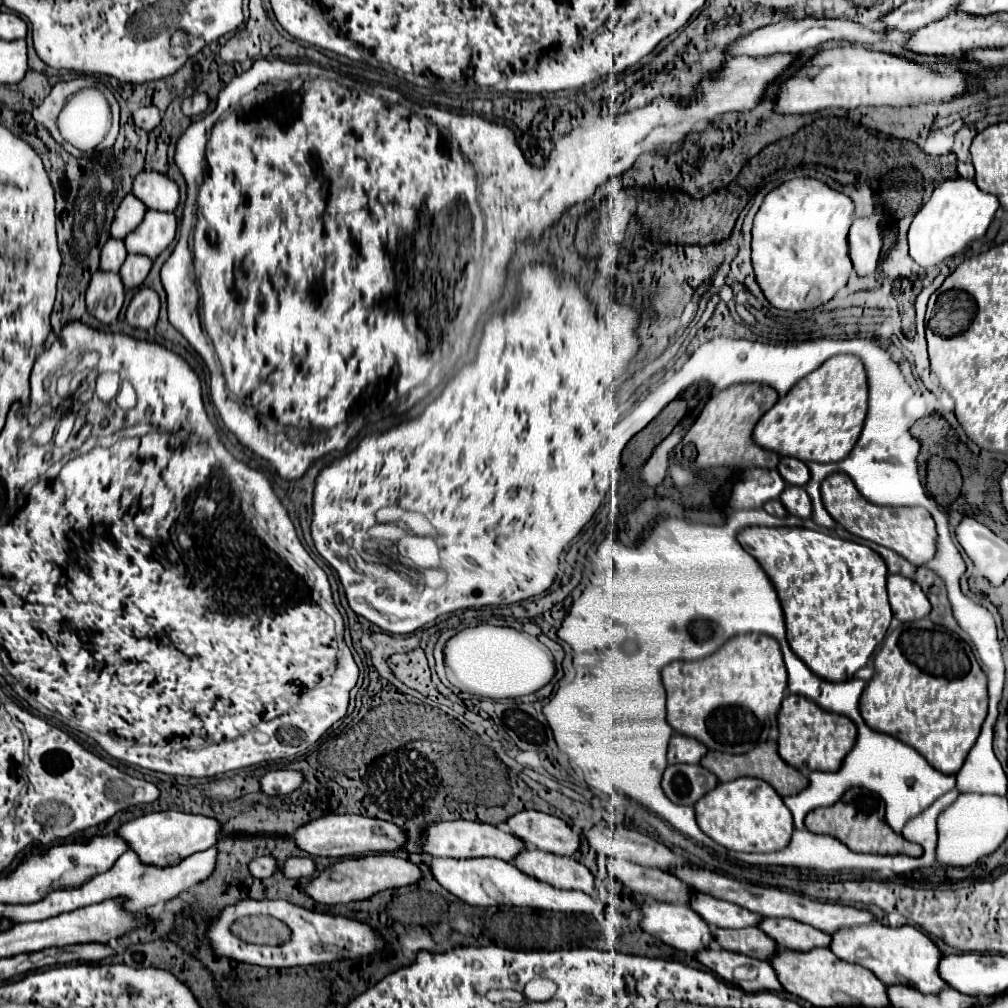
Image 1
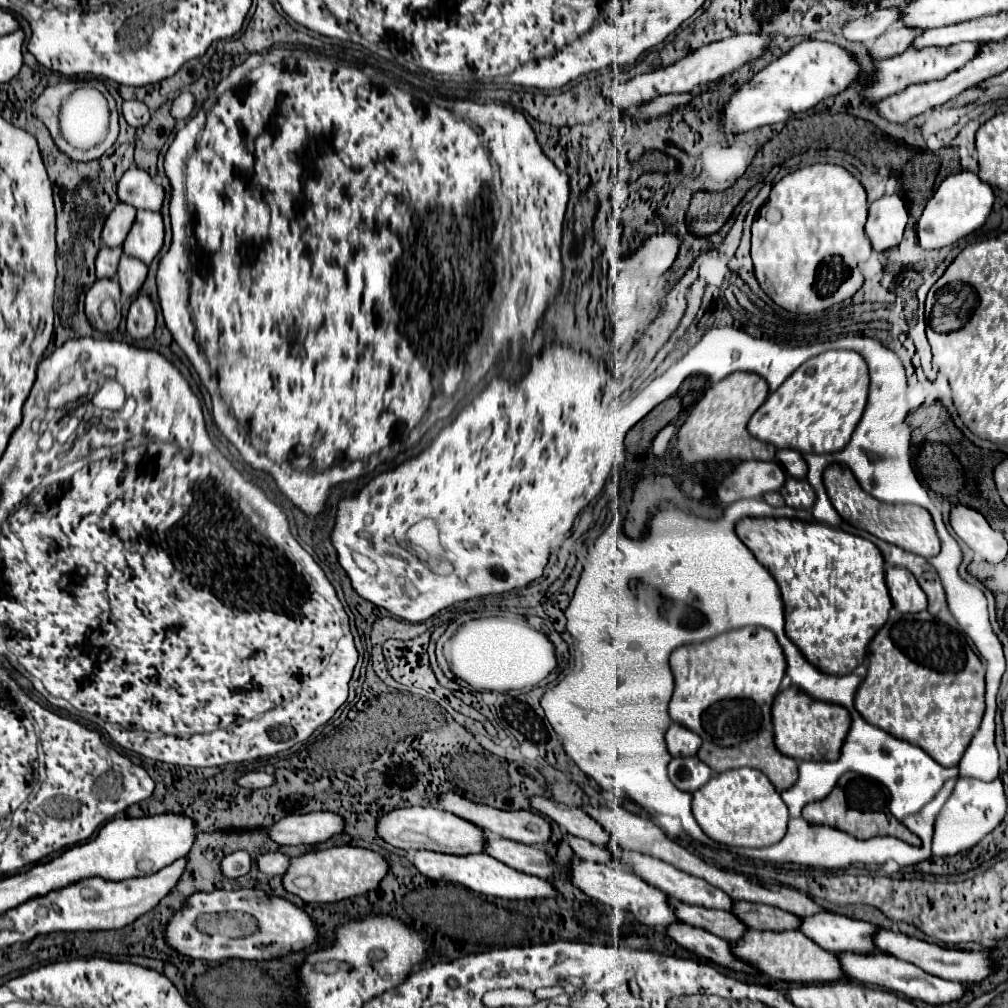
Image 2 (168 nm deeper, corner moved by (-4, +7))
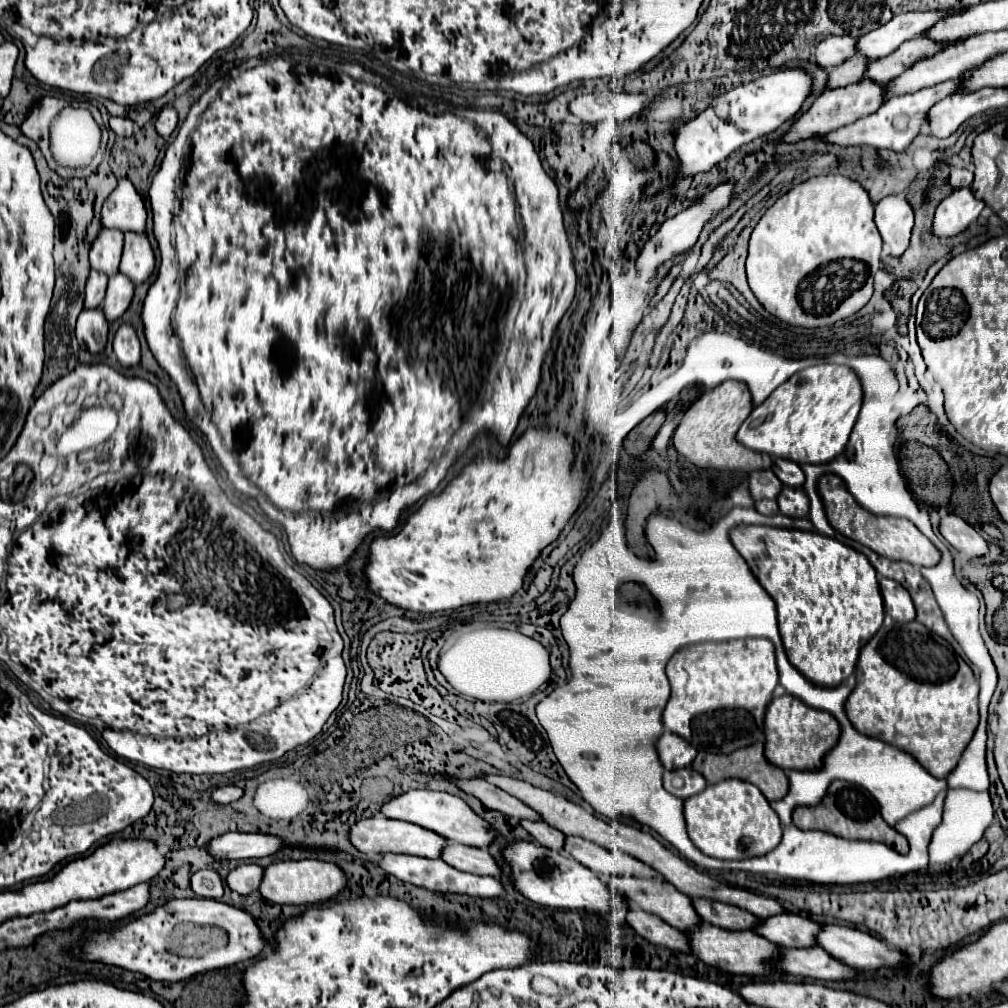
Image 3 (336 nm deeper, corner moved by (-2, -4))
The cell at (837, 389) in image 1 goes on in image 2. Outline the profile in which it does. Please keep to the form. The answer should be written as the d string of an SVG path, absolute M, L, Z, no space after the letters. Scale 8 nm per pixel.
M826 351L818 357L812 357L798 367L796 373L786 379L786 383L774 391L764 405L752 415L748 431L752 437L770 443L778 449L794 449L800 453L834 453L840 451L852 437L868 397L868 365L864 357L856 351Z

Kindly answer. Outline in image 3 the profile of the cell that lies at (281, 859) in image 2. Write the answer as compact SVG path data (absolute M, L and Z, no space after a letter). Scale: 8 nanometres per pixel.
M242 864L238 868L234 868L226 878L226 886L232 890L232 892L238 892L242 896L258 890L260 886L260 880L262 880L262 868L256 866L256 864Z

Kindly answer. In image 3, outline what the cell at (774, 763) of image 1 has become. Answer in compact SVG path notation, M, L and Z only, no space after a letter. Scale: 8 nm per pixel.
M756 742L754 746L744 746L744 748L738 748L734 750L732 754L710 754L710 752L698 752L698 756L694 758L692 762L692 768L698 770L708 784L716 784L720 780L726 780L726 778L740 778L740 780L746 780L746 782L752 782L754 786L758 786L762 790L762 794L768 798L768 802L774 802L774 800L780 800L786 796L788 792L788 776L782 768L770 764L766 758L764 758L764 744L762 742Z

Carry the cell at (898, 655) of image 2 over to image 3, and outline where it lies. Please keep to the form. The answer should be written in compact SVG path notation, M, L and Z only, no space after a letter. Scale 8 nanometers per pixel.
M916 620L882 626L860 650L854 676L856 686L846 700L846 716L852 726L866 736L874 736L912 754L932 776L946 778L956 768L960 754L978 726L978 682L954 648Z

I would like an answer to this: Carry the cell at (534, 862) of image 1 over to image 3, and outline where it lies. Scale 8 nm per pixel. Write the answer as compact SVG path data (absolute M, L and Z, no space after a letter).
M446 842L440 858L446 860L452 868L458 868L462 872L470 872L470 874L478 874L478 876L498 876L500 878L500 868L496 866L494 858L482 848Z

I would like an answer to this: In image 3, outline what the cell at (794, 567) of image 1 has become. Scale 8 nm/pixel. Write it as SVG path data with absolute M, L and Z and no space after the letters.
M742 524L730 530L730 542L748 562L762 588L776 602L778 628L790 664L806 680L818 686L838 686L844 678L848 678L856 668L860 648L874 636L884 620L884 604L876 582L876 570L870 566L868 558L838 540L826 538L818 532L804 532L794 528Z

